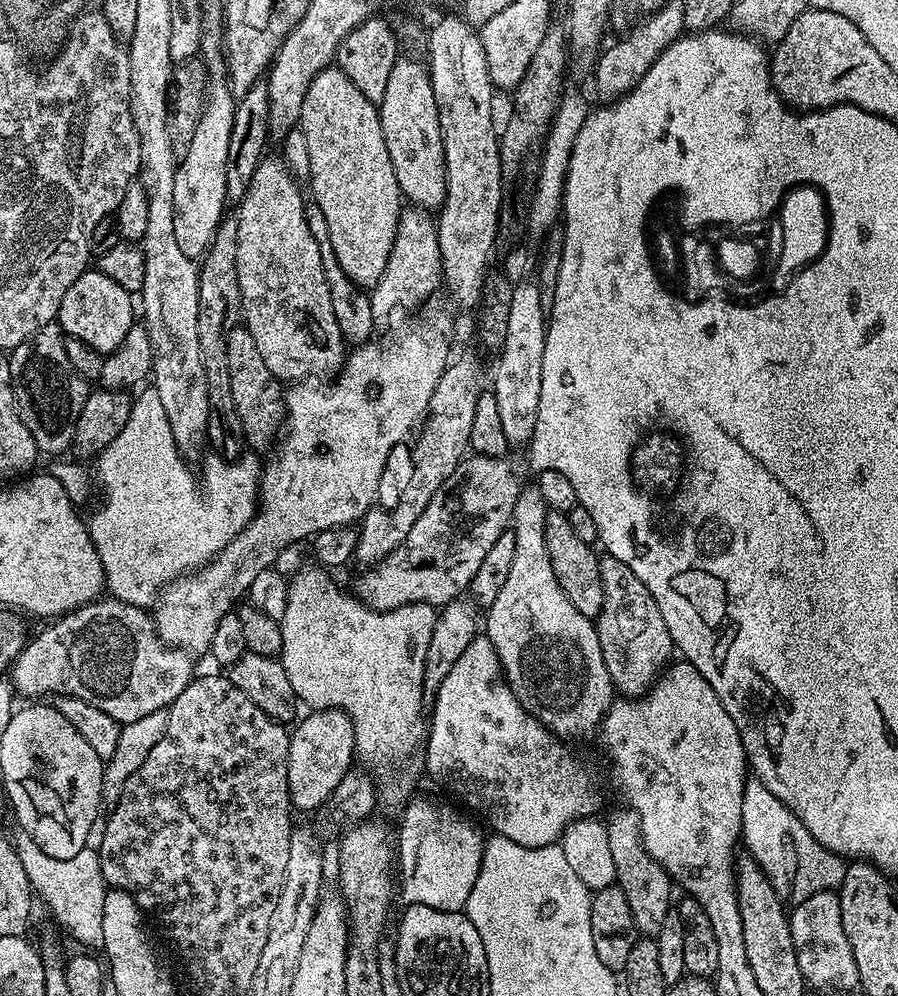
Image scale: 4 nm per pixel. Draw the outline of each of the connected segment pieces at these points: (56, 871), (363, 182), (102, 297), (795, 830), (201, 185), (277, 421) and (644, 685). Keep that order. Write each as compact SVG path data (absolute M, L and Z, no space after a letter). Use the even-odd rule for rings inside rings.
M23 830L17 831L17 836L14 836L14 847L22 862L22 870L26 870L26 878L33 893L48 903L53 918L80 946L88 950L103 949L102 906L106 885L102 878L99 851L95 847L85 846L78 854L74 854L74 858L55 860L43 852L30 838L30 834Z
M329 66L310 82L302 102L298 127L306 136L310 154L311 199L318 210L322 210L322 218L326 218L327 247L334 250L334 258L338 258L342 270L353 282L362 289L371 290L386 270L402 211L402 193L394 174L394 162L390 162L390 150L386 150L386 138L382 138L379 107L366 98L366 94L362 94L362 90L358 90L343 71Z
M89 270L76 279L70 290L66 290L58 323L67 335L86 342L86 346L105 354L115 352L122 338L126 338L134 326L132 304L134 308L133 293L122 290L114 278L106 278L106 274L99 270Z
M755 778L749 779L742 794L742 842L748 846L747 855L757 860L781 900L789 905L800 904L820 891L839 889L844 880L845 857L819 844L800 819Z
M213 79L209 83L204 98L204 108L200 111L200 121L194 130L194 138L190 138L190 146L183 153L177 163L174 174L174 239L178 242L182 254L193 258L203 257L212 244L214 234L218 230L221 220L225 219L226 212L226 160L230 145L231 128L234 126L234 114L237 97L231 87L223 79Z
M237 326L229 332L226 362L230 366L230 390L234 390L234 406L240 419L243 439L248 439L252 448L264 448L268 443L271 445L277 439L286 415L286 392L281 381L274 374L270 374L270 370L266 370L266 362L262 362L262 354L258 354L258 346L254 346L254 338L247 328Z
M606 554L600 559L599 569L603 604L594 623L602 658L613 687L623 697L638 698L648 691L656 676L669 663L670 654L673 655L674 645L670 630L663 621L654 596L646 586L642 586L642 580L634 574L630 566Z

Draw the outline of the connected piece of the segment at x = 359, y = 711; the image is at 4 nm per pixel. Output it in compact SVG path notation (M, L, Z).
M319 566L304 568L288 580L286 614L279 620L282 650L278 659L290 678L294 694L312 710L340 708L352 720L356 739L355 759L360 760L378 785L378 796L388 808L408 803L424 767L426 700L424 675L430 634L436 625L437 609L431 604L403 604L385 612L363 604L355 595L343 596L329 573Z

